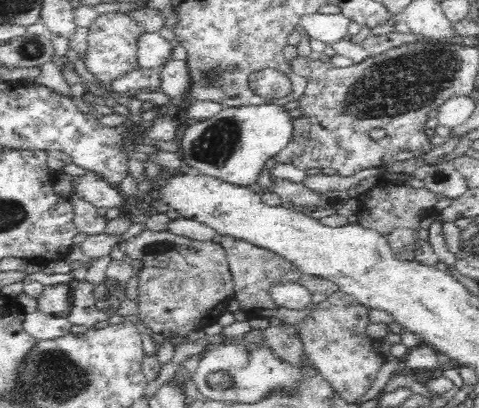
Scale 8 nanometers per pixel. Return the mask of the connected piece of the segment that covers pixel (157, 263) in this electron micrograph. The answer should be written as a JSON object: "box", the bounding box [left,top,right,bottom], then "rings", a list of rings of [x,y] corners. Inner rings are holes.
{"box":[122,230,233,338],"rings":[[[145,230],[122,244],[124,255],[130,259],[140,260],[143,266],[139,269],[137,316],[146,325],[149,333],[157,333],[165,338],[171,332],[186,337],[189,332],[203,330],[218,323],[219,315],[226,312],[228,301],[233,297],[233,275],[229,271],[227,255],[220,244],[212,241],[197,241],[169,231],[151,232]]]}

